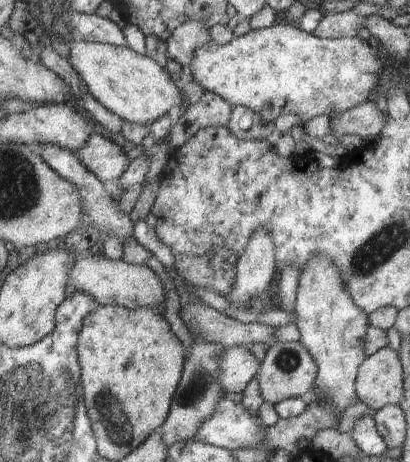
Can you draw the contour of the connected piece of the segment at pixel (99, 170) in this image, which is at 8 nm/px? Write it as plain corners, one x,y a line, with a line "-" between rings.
88,121
88,124
92,127
92,134
88,139
87,145
78,152
75,152
81,163
91,172
96,175
102,182
106,183
109,181
119,181
122,173
126,170
127,156
121,148
121,146
115,144
109,138
105,138
93,131
93,124

